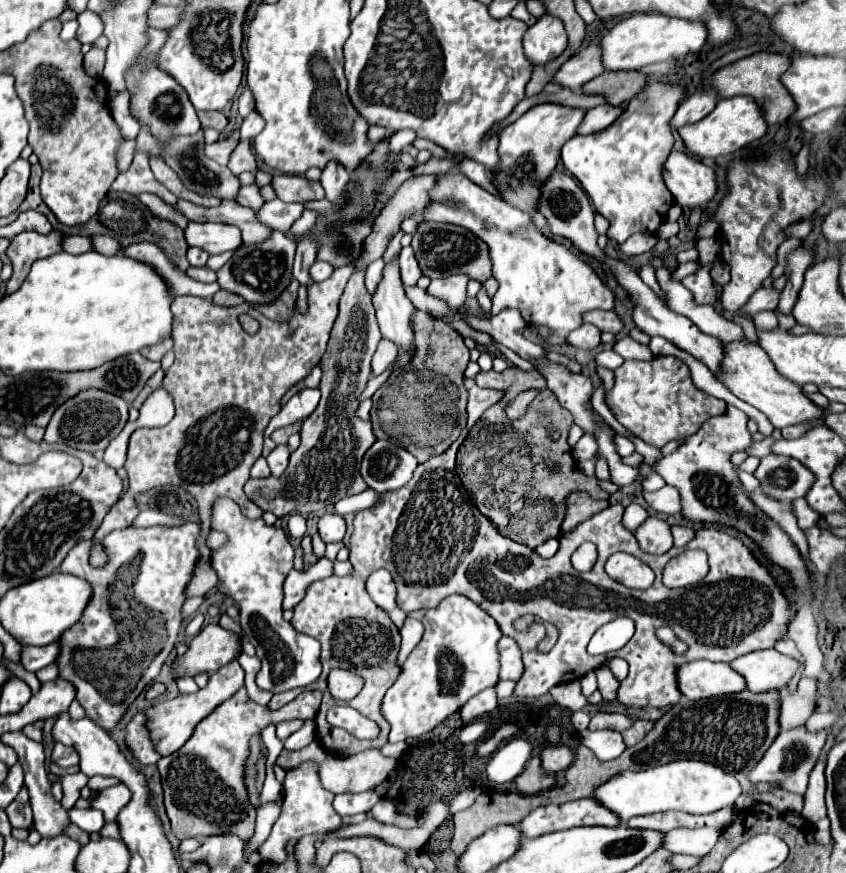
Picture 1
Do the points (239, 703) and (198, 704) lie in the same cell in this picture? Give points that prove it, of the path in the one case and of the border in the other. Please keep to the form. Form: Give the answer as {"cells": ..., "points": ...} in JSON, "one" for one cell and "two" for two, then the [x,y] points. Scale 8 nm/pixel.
{"cells":"two","points":[[186,742],[189,741],[196,726],[203,719],[206,719],[208,714],[211,714],[222,702],[231,698],[231,695],[234,695],[244,687]]}

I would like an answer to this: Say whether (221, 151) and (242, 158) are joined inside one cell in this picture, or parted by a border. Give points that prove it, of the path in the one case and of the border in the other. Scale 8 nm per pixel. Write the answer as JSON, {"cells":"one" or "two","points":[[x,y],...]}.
{"cells":"two","points":[[227,167],[231,155],[234,153],[234,150],[237,148],[237,145],[240,141]]}

